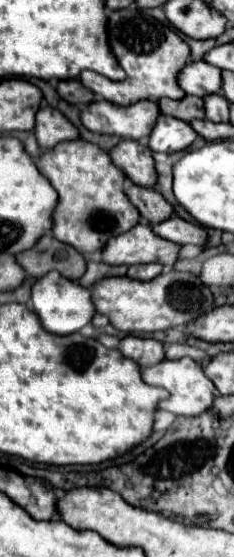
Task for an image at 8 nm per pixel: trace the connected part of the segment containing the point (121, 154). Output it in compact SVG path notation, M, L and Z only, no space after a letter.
M121 141L111 149L109 155L113 163L121 167L135 185L153 187L157 183L153 151L141 141Z

